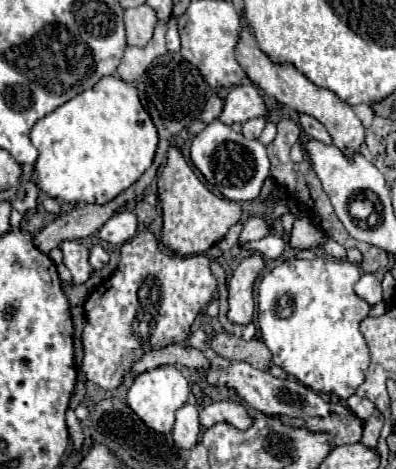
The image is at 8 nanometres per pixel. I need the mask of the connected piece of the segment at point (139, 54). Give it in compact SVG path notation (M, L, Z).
M159 20L153 30L153 38L147 42L147 46L127 46L125 48L125 56L117 68L117 74L125 82L135 82L137 78L141 78L143 72L147 70L147 66L157 56L167 52L165 32L167 32L167 20Z

